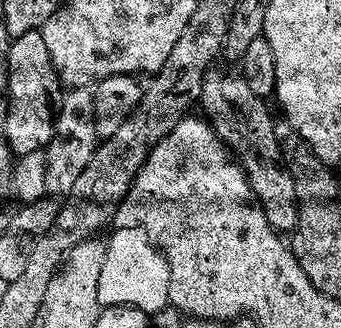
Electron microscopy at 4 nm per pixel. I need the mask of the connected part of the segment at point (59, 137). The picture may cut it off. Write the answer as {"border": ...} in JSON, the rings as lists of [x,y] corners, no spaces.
{"border":[[[71,88],[62,97],[62,105],[57,106],[54,118],[54,134],[46,146],[47,167],[45,168],[45,188],[47,194],[65,195],[72,191],[80,171],[88,167],[94,149],[99,143],[99,135],[94,122],[94,95],[89,88]]]}

